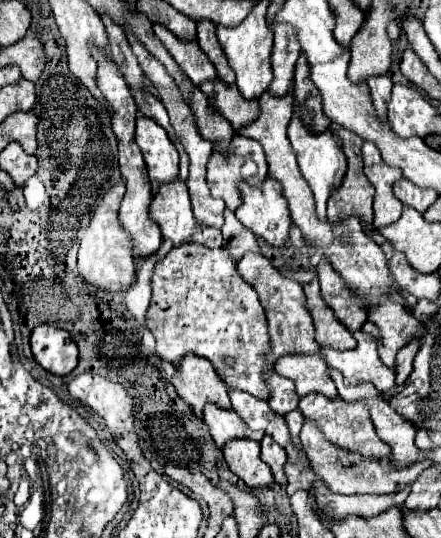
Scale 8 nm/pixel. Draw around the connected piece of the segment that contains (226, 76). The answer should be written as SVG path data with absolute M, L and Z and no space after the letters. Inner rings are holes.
M208 20L198 22L198 44L202 48L202 52L208 56L208 60L214 64L218 76L222 82L226 84L234 84L234 70L230 70L230 64L226 62L226 56L218 44L216 38L216 26Z

